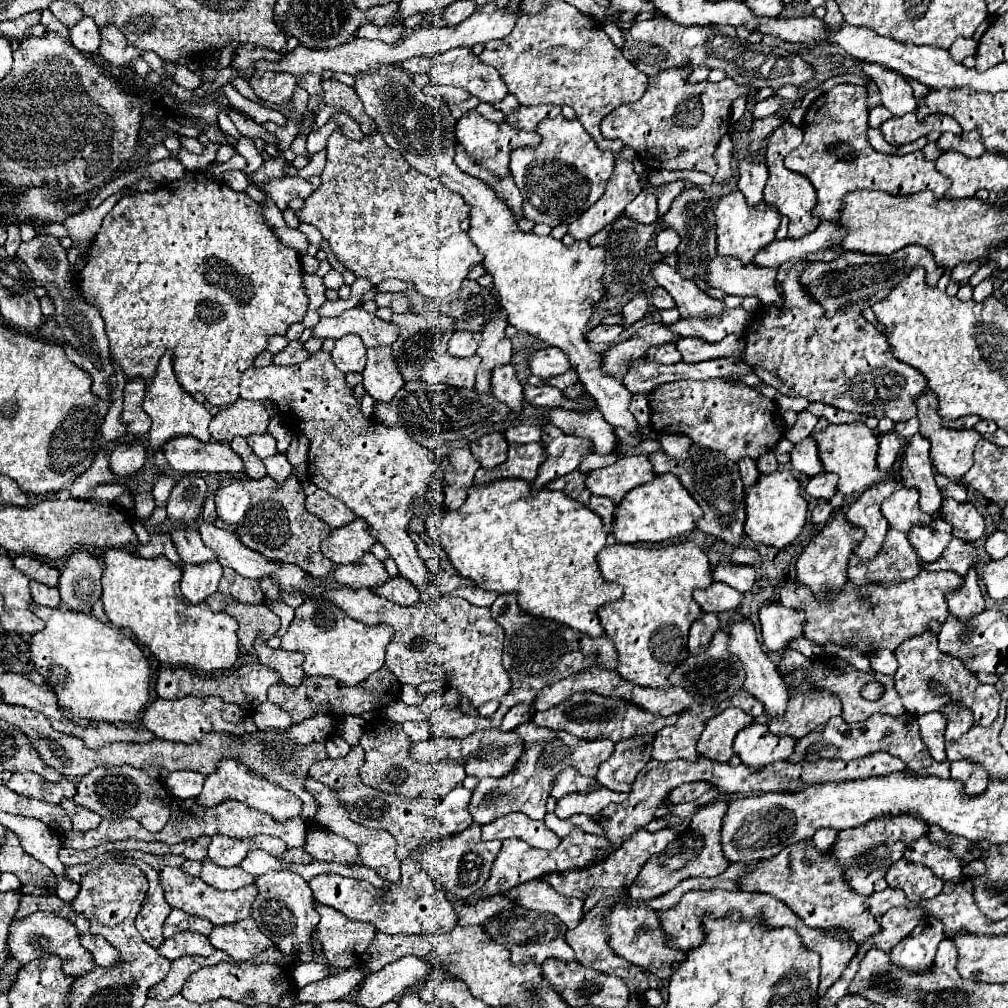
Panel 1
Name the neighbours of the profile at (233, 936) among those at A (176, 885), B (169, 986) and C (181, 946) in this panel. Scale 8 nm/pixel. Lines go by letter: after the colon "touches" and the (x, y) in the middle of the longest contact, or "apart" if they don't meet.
A: touches (232, 923)
B: touches (226, 953)
C: touches (210, 943)

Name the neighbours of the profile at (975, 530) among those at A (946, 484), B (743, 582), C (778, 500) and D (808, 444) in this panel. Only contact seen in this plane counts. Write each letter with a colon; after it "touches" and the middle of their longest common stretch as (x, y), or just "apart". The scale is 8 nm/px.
A: touches (955, 499)
B: apart
C: apart
D: apart

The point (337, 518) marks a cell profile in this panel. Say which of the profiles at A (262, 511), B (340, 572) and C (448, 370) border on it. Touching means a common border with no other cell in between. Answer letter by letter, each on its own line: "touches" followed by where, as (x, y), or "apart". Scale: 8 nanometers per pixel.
A: touches (315, 515)
B: apart
C: apart

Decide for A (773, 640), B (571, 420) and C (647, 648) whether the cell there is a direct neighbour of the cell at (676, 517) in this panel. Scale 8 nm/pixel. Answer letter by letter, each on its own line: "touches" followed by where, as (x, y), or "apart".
A: apart
B: apart
C: touches (636, 544)

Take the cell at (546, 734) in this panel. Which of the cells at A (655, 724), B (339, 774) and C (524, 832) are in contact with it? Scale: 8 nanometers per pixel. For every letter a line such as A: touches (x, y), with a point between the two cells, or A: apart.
A: touches (574, 735)
B: touches (468, 807)
C: touches (514, 811)

